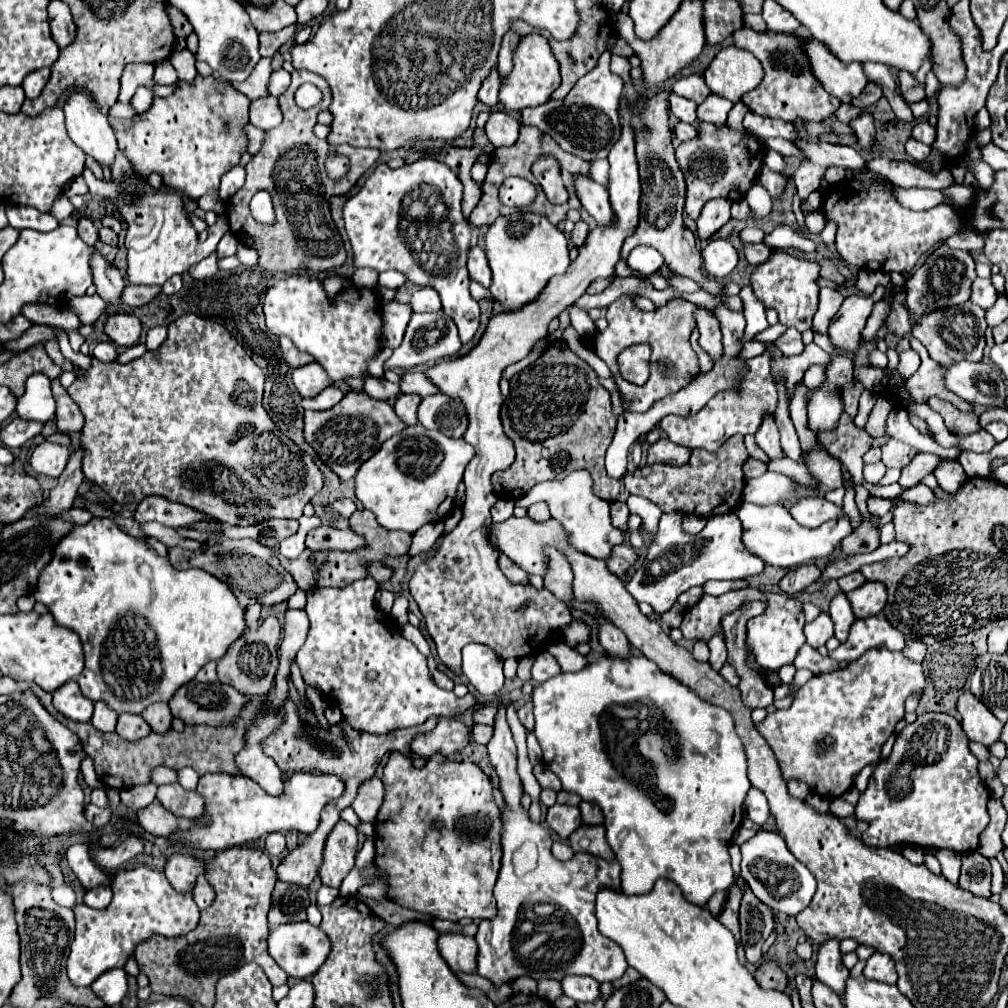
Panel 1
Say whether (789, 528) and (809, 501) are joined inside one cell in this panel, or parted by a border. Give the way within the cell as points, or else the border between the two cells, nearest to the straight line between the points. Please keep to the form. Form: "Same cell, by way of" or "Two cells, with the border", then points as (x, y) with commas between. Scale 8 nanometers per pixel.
Two cells, with the border (789, 510), (792, 518), (800, 526), (808, 529), (819, 528), (821, 525), (824, 525), (824, 522), (833, 521), (833, 519), (844, 516)

